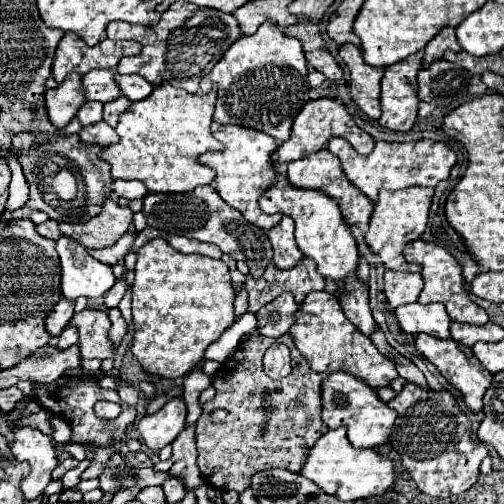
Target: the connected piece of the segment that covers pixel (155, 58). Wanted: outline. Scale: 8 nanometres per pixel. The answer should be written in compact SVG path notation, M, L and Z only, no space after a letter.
M176 1L162 13L160 21L152 27L132 25L126 21L112 21L106 27L106 35L110 39L134 39L144 45L140 55L124 57L116 65L118 73L142 75L152 85L168 81L174 87L186 89L188 93L196 93L198 81L206 73L210 73L210 69L222 59L228 47L240 37L240 29L238 21L230 13L192 5L186 1Z

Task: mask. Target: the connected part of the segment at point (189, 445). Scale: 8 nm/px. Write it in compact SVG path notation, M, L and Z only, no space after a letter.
M186 427L172 443L172 457L154 465L156 472L166 472L180 479L188 491L196 491L204 485L200 469L196 465L196 445L194 445L194 427Z

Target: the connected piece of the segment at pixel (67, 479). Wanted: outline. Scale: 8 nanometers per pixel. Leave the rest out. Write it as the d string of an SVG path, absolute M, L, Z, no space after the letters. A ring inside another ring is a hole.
M84 459L84 461L80 461L74 469L66 471L64 477L62 477L62 485L64 485L64 487L74 487L74 485L78 485L78 483L80 483L80 473L82 473L88 465L90 465L90 461Z

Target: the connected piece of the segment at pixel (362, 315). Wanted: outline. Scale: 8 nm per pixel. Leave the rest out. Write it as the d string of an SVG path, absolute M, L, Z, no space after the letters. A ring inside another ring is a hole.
M356 275L348 277L346 283L348 283L348 287L346 287L348 291L338 295L342 311L366 337L370 337L378 325L368 307L368 287L362 285Z

